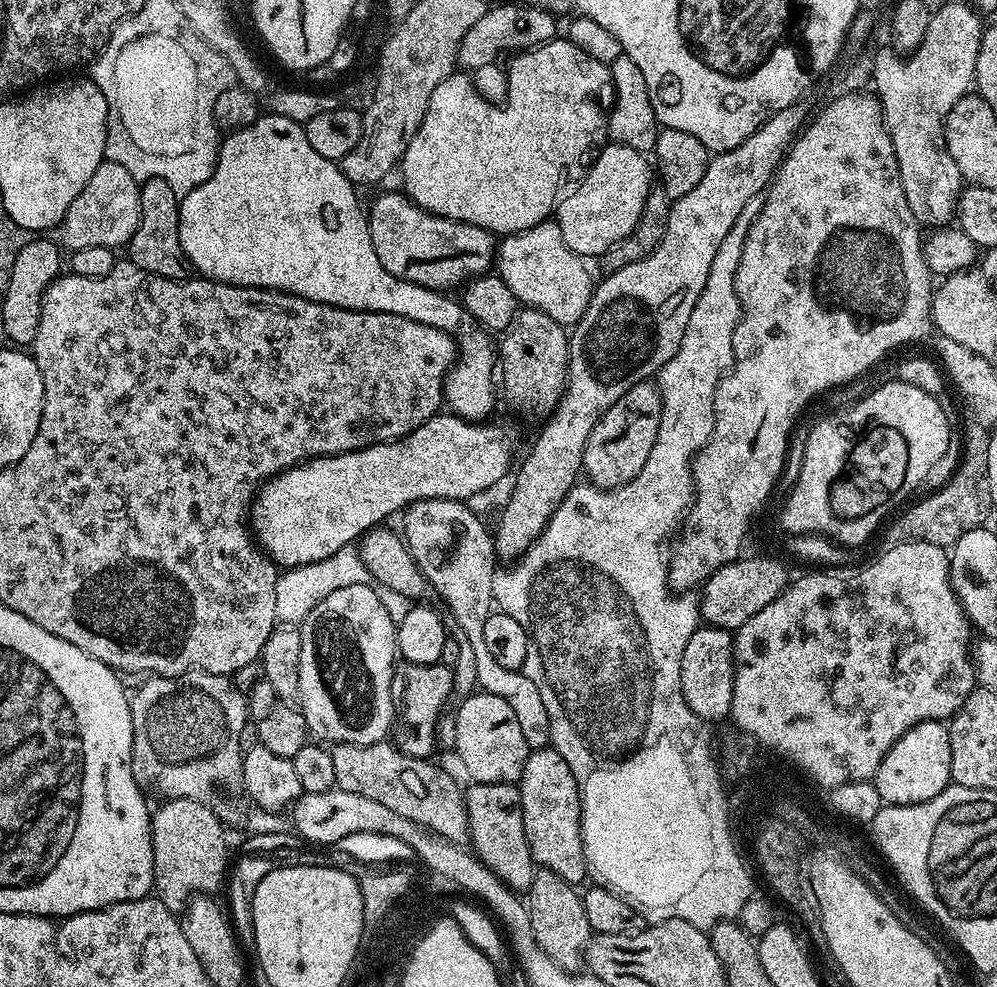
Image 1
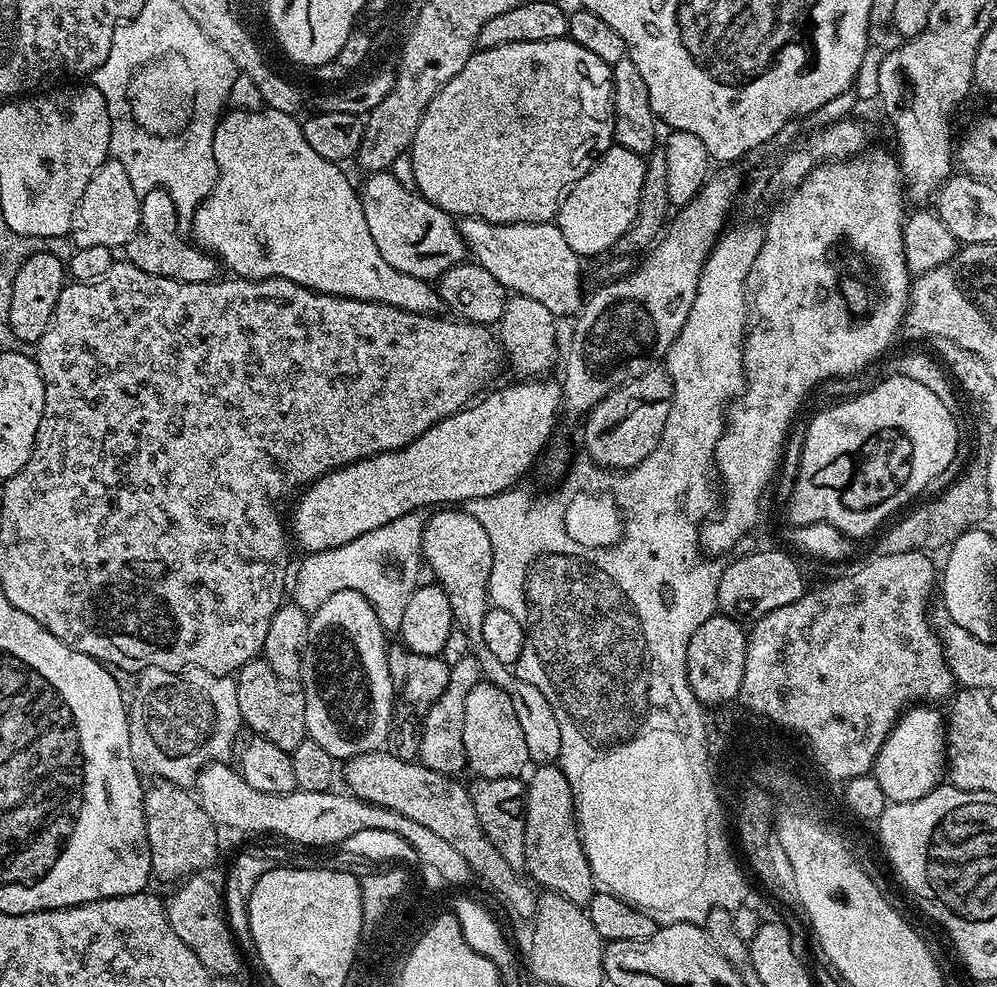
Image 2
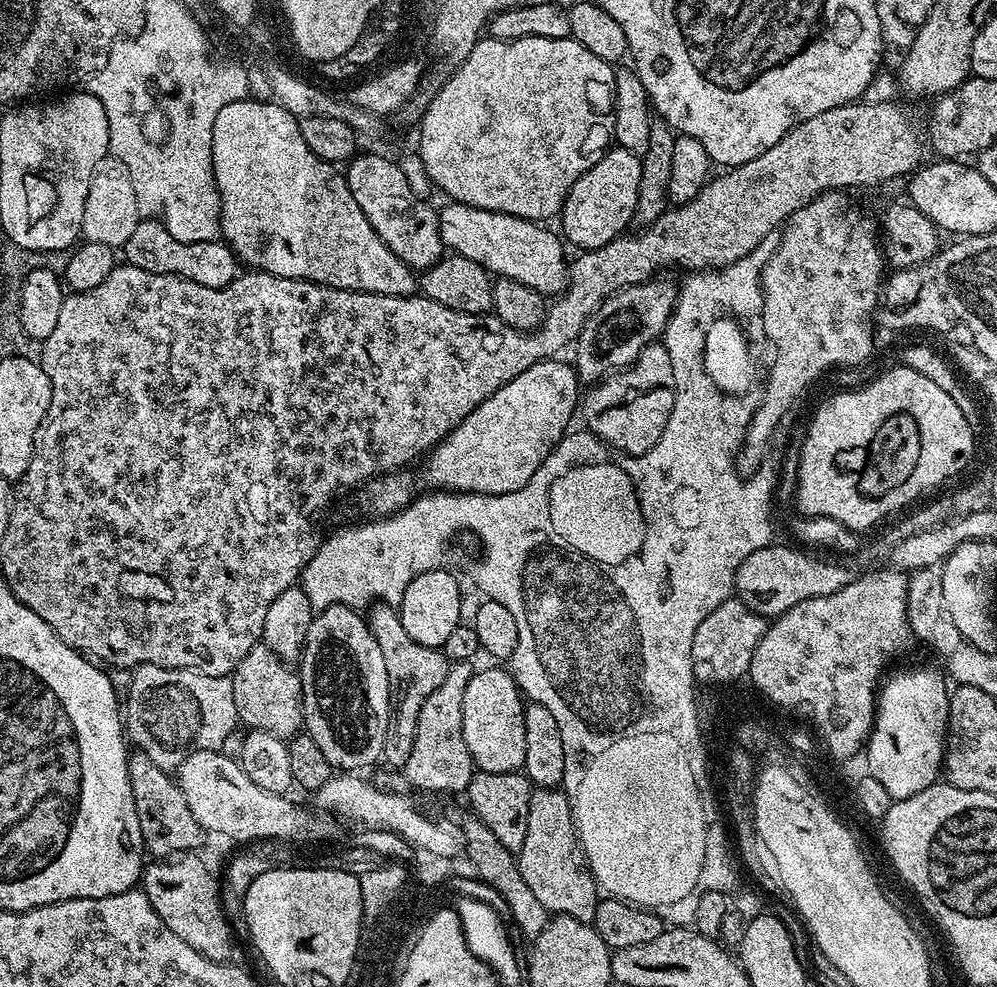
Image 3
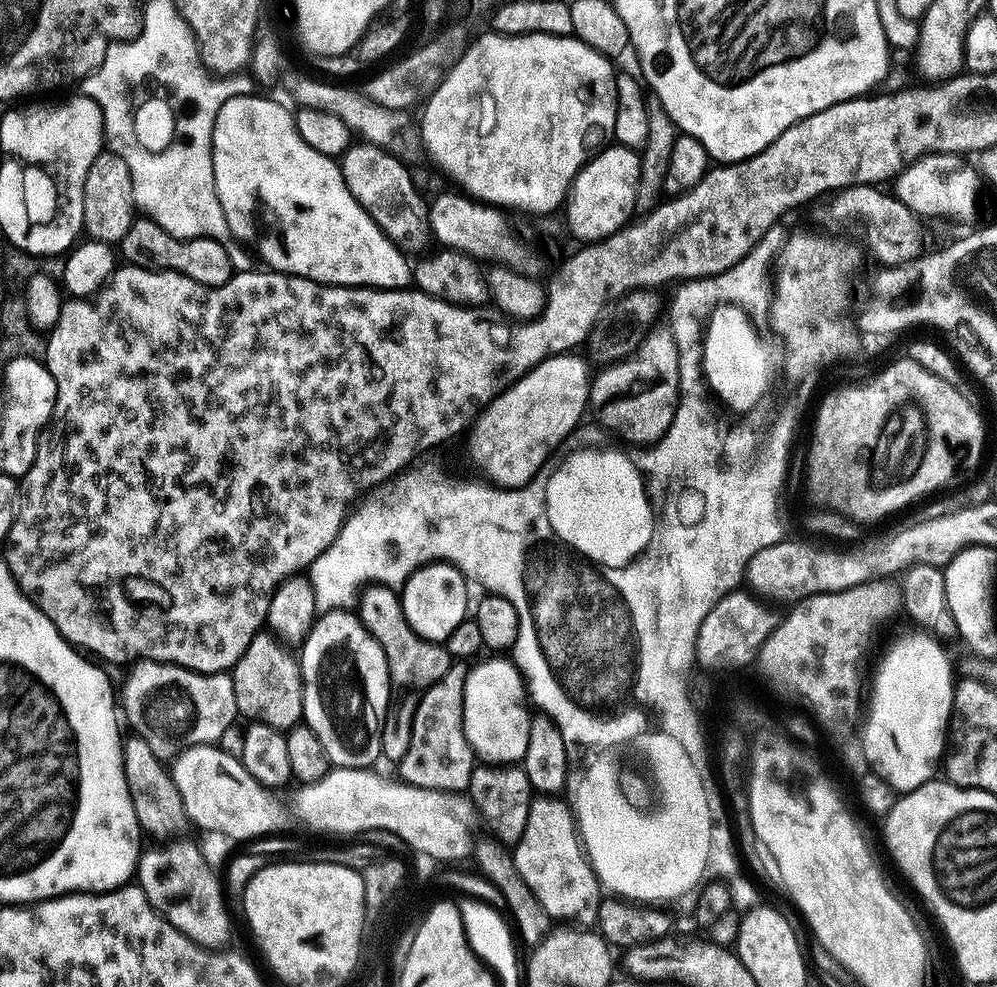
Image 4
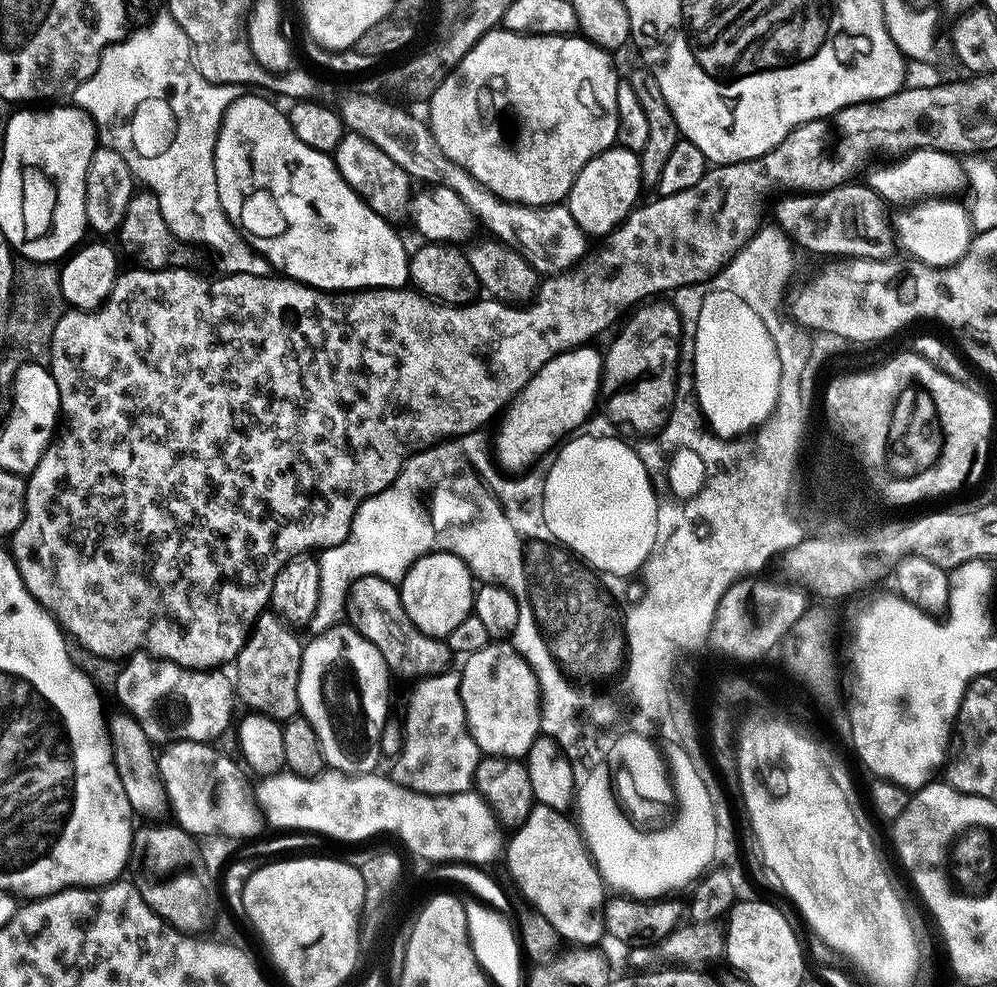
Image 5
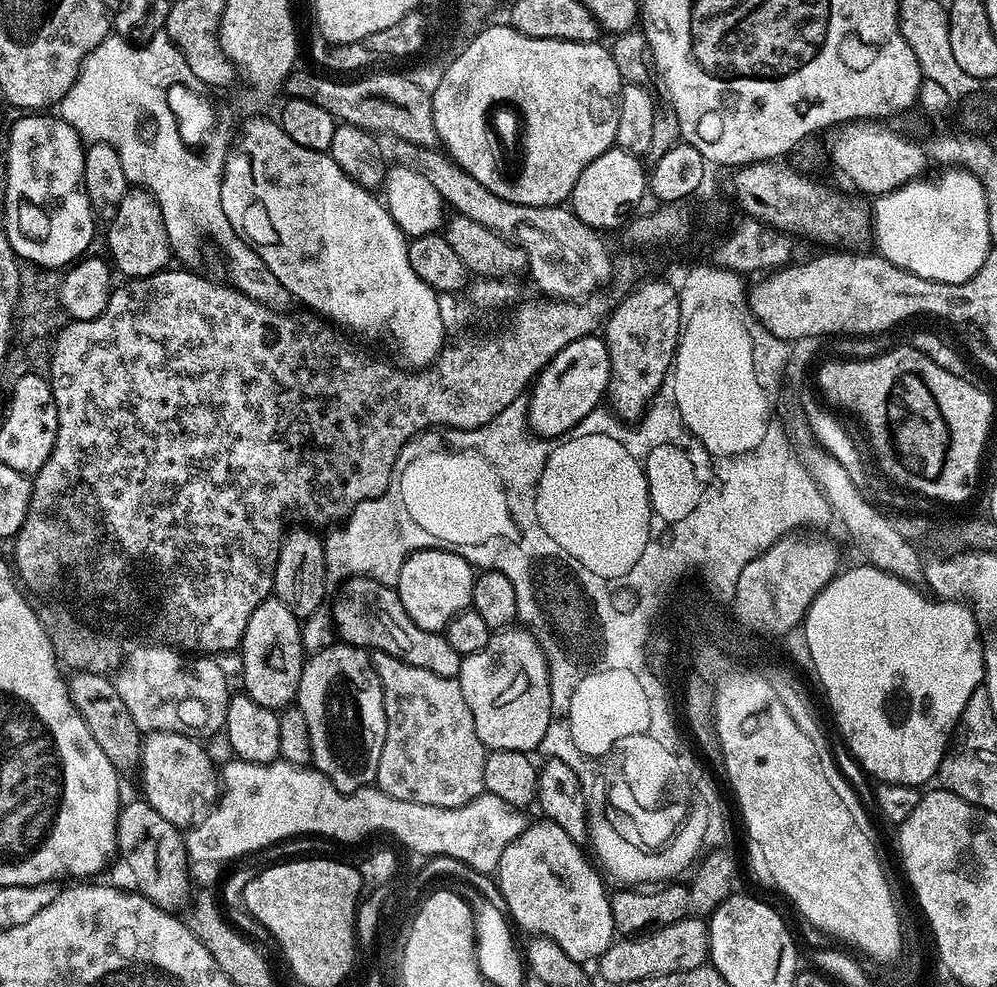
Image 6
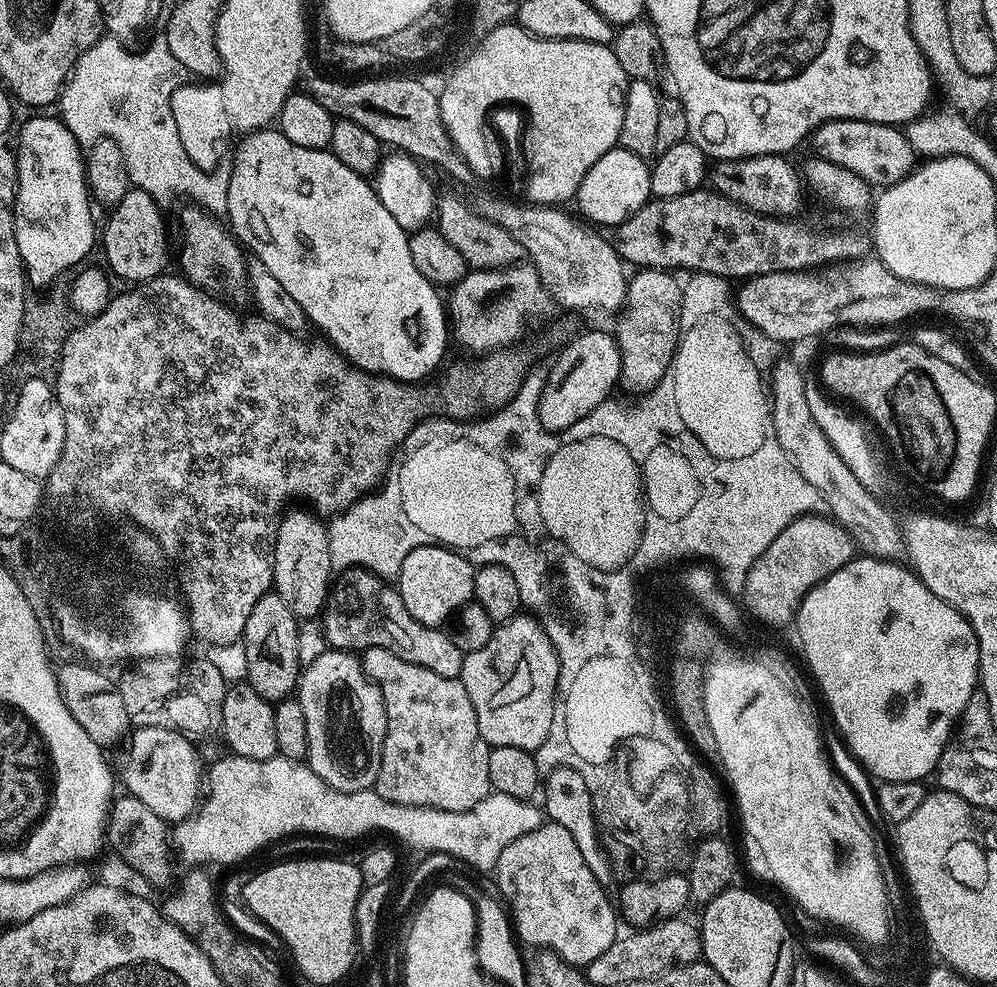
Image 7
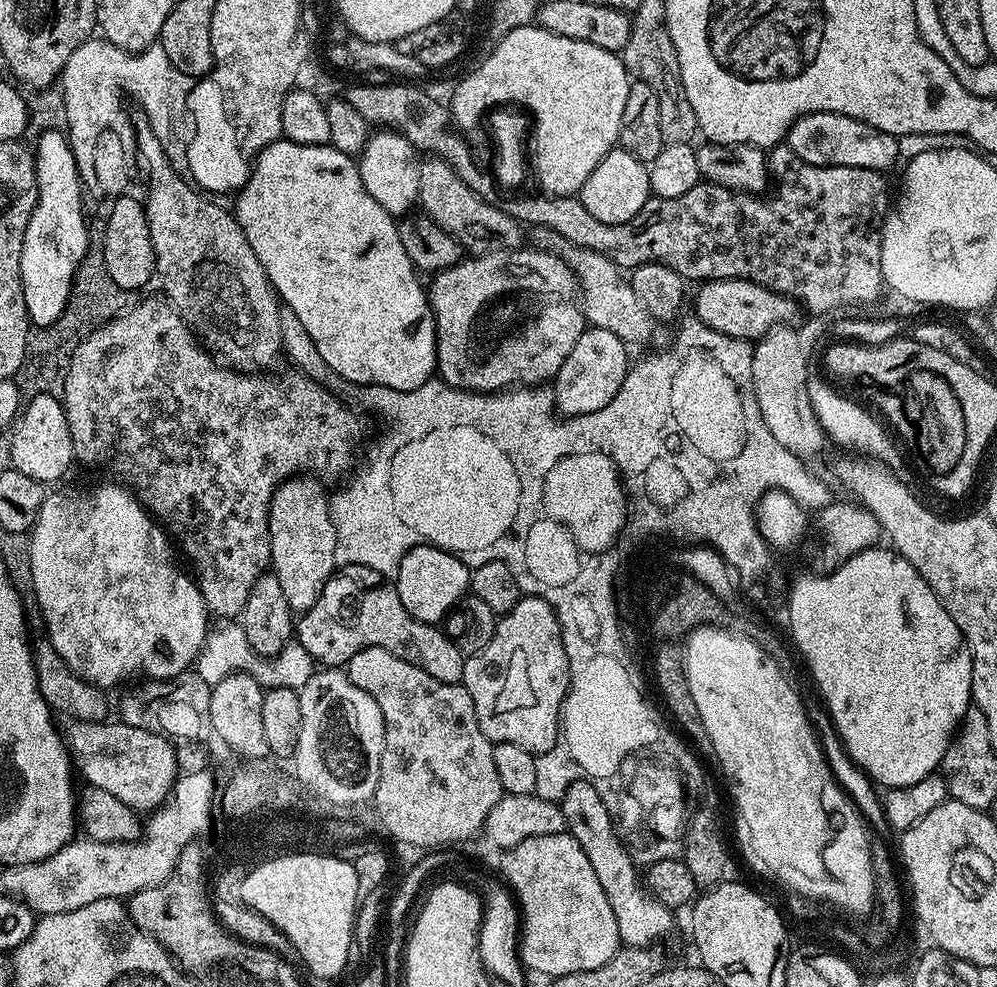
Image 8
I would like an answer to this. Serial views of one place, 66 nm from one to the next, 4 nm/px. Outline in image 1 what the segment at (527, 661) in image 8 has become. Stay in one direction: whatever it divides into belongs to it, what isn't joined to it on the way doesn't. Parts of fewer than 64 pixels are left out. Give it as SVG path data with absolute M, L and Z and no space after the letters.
M483 690L465 695L461 700L464 701L461 702L456 716L454 715L456 726L454 751L460 755L460 760L468 771L467 779L478 784L511 784L519 781L520 775L524 773L524 764L528 760L530 749L525 735L522 734L522 726L518 726L514 710L510 710L510 706L502 698Z

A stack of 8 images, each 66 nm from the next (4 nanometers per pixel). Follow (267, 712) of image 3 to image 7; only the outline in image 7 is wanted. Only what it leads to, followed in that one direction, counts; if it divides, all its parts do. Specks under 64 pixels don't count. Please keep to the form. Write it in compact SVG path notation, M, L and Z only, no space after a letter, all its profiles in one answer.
M275 590L265 592L262 598L258 598L258 602L254 602L254 610L250 610L250 618L246 618L242 643L248 667L246 682L262 698L279 702L289 699L297 691L301 667L297 658L299 637L297 617L293 616L290 606L282 602Z

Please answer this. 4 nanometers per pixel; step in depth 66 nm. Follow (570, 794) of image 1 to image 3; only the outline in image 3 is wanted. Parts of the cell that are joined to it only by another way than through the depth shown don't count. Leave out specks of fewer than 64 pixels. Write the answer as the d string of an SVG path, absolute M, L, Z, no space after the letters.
M537 787L533 791L526 842L522 842L520 847L518 863L522 878L526 878L526 886L534 890L534 898L538 898L549 913L573 916L583 924L595 921L598 885L588 866L588 859L584 857L584 849L580 847L568 795L559 787Z

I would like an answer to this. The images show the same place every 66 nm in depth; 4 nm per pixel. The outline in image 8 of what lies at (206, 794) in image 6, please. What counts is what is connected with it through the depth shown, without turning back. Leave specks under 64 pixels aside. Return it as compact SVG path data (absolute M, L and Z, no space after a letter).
M75 718L67 722L69 724L62 728L62 732L66 737L68 751L74 757L75 767L84 771L91 787L106 790L106 794L114 794L114 798L141 814L151 813L171 796L178 779L178 769L176 748L169 737L123 722L108 724Z

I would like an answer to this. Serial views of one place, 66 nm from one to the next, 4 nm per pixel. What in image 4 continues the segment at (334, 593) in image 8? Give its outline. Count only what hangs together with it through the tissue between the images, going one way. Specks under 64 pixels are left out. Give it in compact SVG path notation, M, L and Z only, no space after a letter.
M382 584L365 587L358 596L358 615L364 623L364 629L382 646L386 654L388 678L393 685L400 688L417 688L423 690L436 684L450 671L454 657L449 654L443 643L427 640L417 634L406 622L406 614L400 605L400 597L393 589Z

